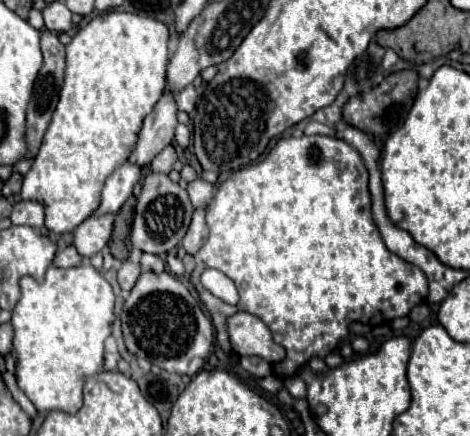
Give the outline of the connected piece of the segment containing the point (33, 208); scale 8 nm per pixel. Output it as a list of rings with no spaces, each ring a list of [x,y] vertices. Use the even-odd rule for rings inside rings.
[[[19,201],[11,213],[13,225],[29,225],[33,229],[41,229],[43,219],[45,219],[43,205],[37,201]]]

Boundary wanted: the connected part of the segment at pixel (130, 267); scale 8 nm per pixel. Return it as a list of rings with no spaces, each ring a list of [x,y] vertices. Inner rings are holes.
[[[135,259],[123,261],[123,265],[119,269],[119,285],[121,285],[121,289],[125,293],[129,293],[133,289],[133,285],[137,283],[139,275],[141,275],[141,267],[139,267],[139,263]]]

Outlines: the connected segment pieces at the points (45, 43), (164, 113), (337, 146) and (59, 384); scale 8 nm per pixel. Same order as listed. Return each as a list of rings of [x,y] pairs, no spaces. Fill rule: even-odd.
[[[41,31],[41,51],[43,51],[43,67],[37,75],[37,81],[35,81],[35,89],[33,89],[33,97],[31,97],[31,103],[27,107],[27,145],[29,145],[29,151],[27,151],[27,157],[35,157],[39,145],[41,145],[41,139],[49,127],[49,121],[51,121],[51,115],[55,111],[55,105],[59,101],[59,91],[61,91],[61,85],[63,85],[63,69],[65,69],[65,45],[59,41],[57,33],[51,33],[51,31]]]
[[[165,89],[153,111],[145,117],[135,151],[129,155],[131,163],[147,167],[157,153],[161,153],[175,135],[177,127],[177,101],[175,95]]]
[[[303,135],[303,137],[289,137],[289,139],[279,139],[277,145],[269,151],[269,155],[263,159],[263,161],[257,161],[257,163],[251,163],[239,171],[235,171],[229,179],[225,179],[219,187],[217,187],[217,193],[213,197],[213,201],[209,203],[207,207],[207,225],[209,225],[209,239],[207,243],[197,251],[195,255],[195,261],[197,261],[197,267],[195,271],[191,273],[191,283],[193,287],[197,289],[203,305],[207,309],[235,309],[237,311],[245,311],[245,313],[251,313],[255,317],[259,317],[273,333],[273,341],[283,345],[285,351],[287,351],[287,357],[279,363],[279,365],[273,365],[273,371],[277,377],[285,379],[285,377],[291,377],[295,375],[295,371],[305,365],[313,355],[317,357],[325,357],[329,355],[329,351],[333,351],[347,335],[349,335],[349,323],[353,321],[363,321],[363,323],[369,323],[369,325],[387,325],[389,321],[397,319],[397,317],[405,317],[415,305],[423,303],[427,299],[427,279],[425,279],[425,273],[403,261],[401,257],[397,257],[395,253],[391,253],[377,227],[375,227],[375,221],[373,221],[373,215],[371,215],[371,197],[369,197],[369,189],[367,189],[367,181],[369,181],[369,173],[365,169],[365,163],[363,163],[363,157],[359,155],[359,151],[355,147],[351,147],[349,143],[345,143],[343,139],[337,139],[337,137],[327,137],[327,135]],[[207,267],[213,267],[213,269],[219,269],[223,271],[237,287],[239,291],[239,301],[237,305],[229,305],[221,299],[217,299],[215,295],[211,295],[199,281],[201,273],[207,269]]]
[[[91,263],[69,269],[51,265],[43,283],[37,283],[33,277],[21,279],[21,299],[15,305],[11,319],[15,329],[13,351],[17,355],[17,385],[33,401],[37,411],[75,413],[81,409],[85,379],[103,369],[105,339],[111,335],[111,325],[115,321],[113,305],[115,295],[109,281]]]

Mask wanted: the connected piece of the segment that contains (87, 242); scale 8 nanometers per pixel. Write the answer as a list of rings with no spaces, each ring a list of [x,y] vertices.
[[[91,215],[73,231],[73,245],[83,257],[93,257],[111,239],[115,215]]]

